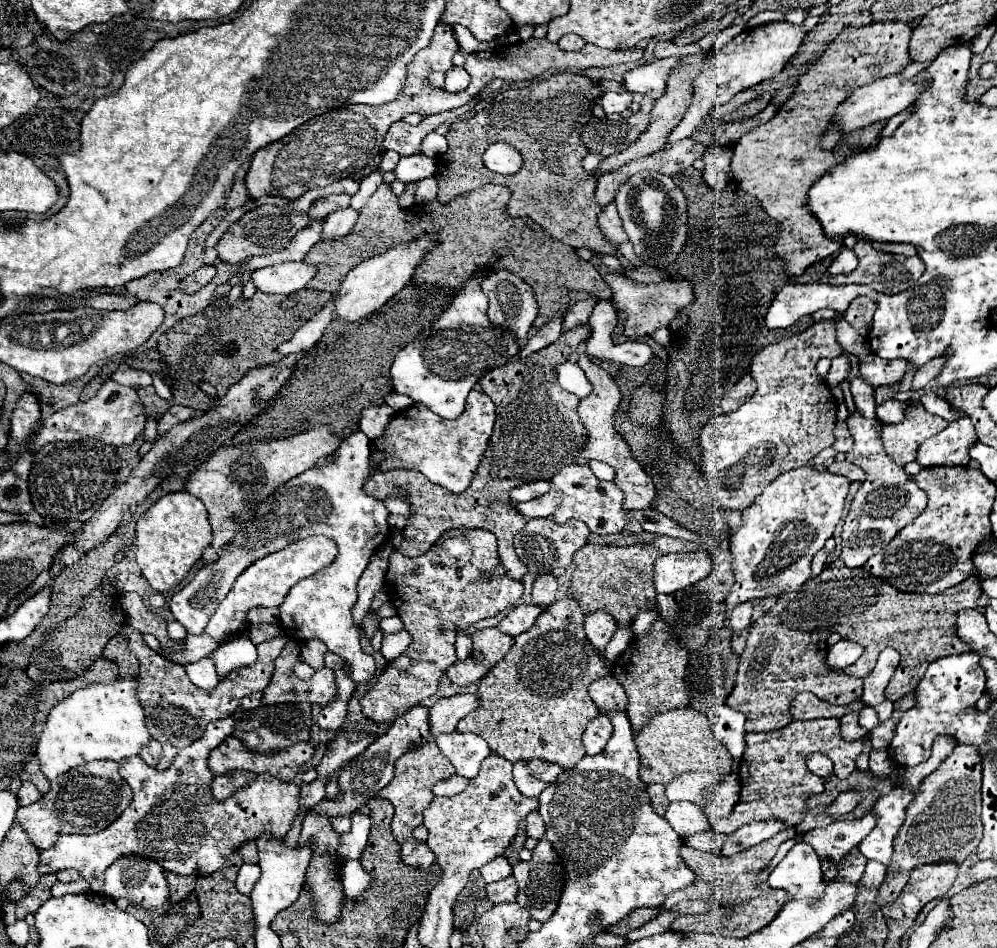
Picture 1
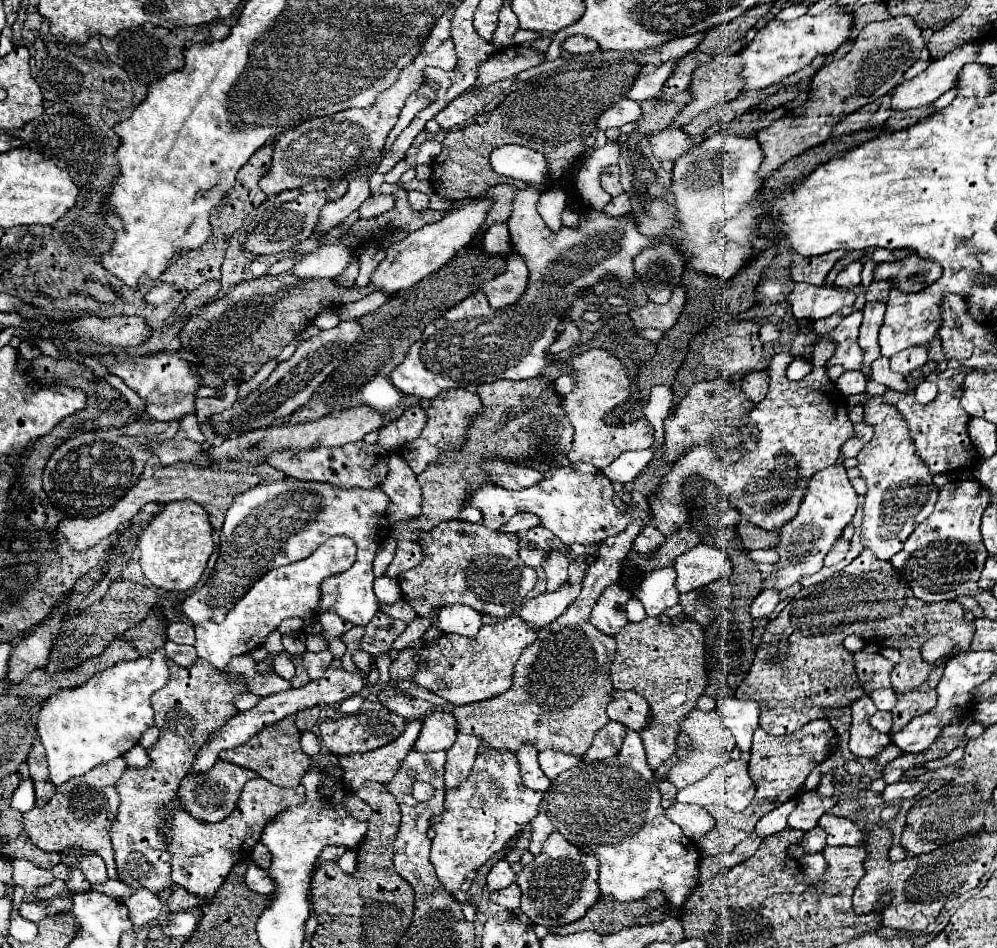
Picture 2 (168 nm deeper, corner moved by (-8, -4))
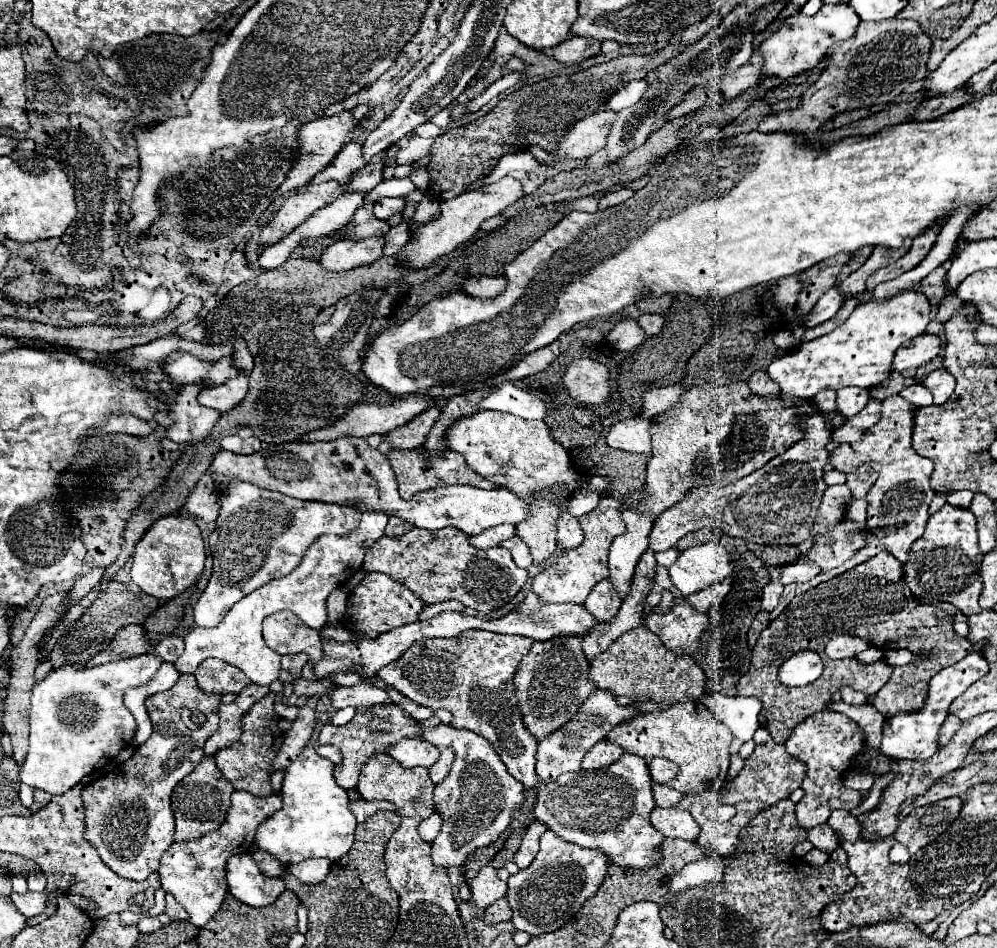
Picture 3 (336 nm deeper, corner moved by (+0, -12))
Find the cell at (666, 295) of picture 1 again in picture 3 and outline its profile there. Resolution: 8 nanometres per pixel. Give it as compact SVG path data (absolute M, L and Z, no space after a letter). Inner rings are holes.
M643 314L637 322L639 322L639 326L647 332L647 334L657 334L659 330L661 330L661 320L659 320L661 316L657 316L657 314Z

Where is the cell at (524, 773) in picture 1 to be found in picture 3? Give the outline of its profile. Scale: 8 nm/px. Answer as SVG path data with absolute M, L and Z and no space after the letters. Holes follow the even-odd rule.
M467 630L455 638L425 638L415 642L411 648L407 648L403 656L399 656L399 660L383 666L377 672L377 676L385 684L397 688L401 694L415 700L421 706L449 710L453 714L455 728L467 728L471 732L485 736L495 748L495 752L501 756L503 764L507 766L507 772L511 772L525 788L533 788L537 784L537 774L535 774L537 738L531 736L531 732L523 724L521 710L515 698L515 686L513 686L517 666L521 664L521 658L529 652L531 646L533 646L531 638L495 634L483 630Z

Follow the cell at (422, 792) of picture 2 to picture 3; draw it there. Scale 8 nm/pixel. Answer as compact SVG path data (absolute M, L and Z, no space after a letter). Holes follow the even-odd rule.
M433 812L433 814L431 814L427 820L423 820L421 826L419 826L419 834L421 834L421 838L427 840L427 842L433 842L435 836L439 834L441 822L443 822L443 820L441 820L441 814Z

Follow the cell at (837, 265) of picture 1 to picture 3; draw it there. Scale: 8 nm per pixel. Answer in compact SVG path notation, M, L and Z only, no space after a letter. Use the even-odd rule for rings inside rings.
M837 286L831 288L831 292L825 292L821 296L821 300L815 304L815 308L811 310L811 314L809 314L809 318L807 318L807 322L803 326L805 328L813 328L813 326L819 326L819 324L827 322L829 318L833 318L837 314L837 310L841 308L843 300L845 298L839 294Z

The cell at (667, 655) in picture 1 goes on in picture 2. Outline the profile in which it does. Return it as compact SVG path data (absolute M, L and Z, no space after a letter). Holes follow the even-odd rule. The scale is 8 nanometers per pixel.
M645 618L639 624L627 624L619 632L619 636L615 636L615 642L617 642L617 656L615 656L615 664L611 666L611 682L615 690L635 690L643 698L647 698L651 708L649 724L639 734L647 750L649 766L655 770L675 752L675 738L679 734L679 728L685 716L695 708L699 696L707 686L703 630L691 620L683 620L679 624L665 624L659 618Z

